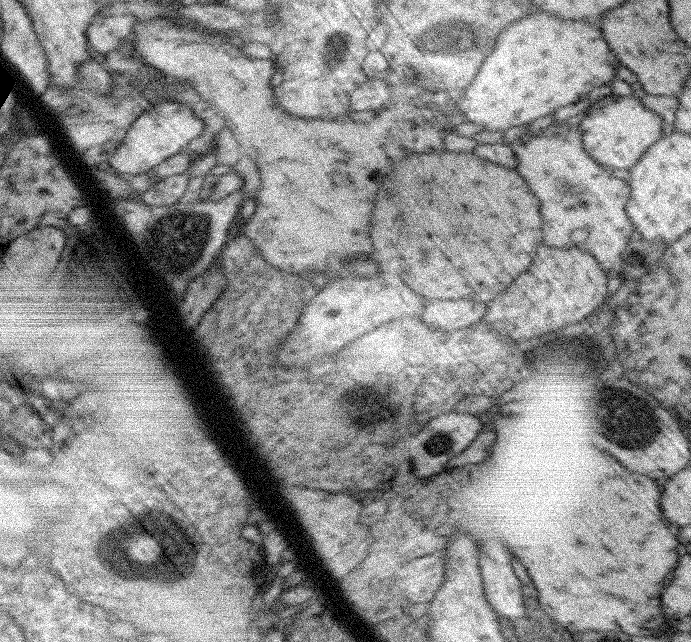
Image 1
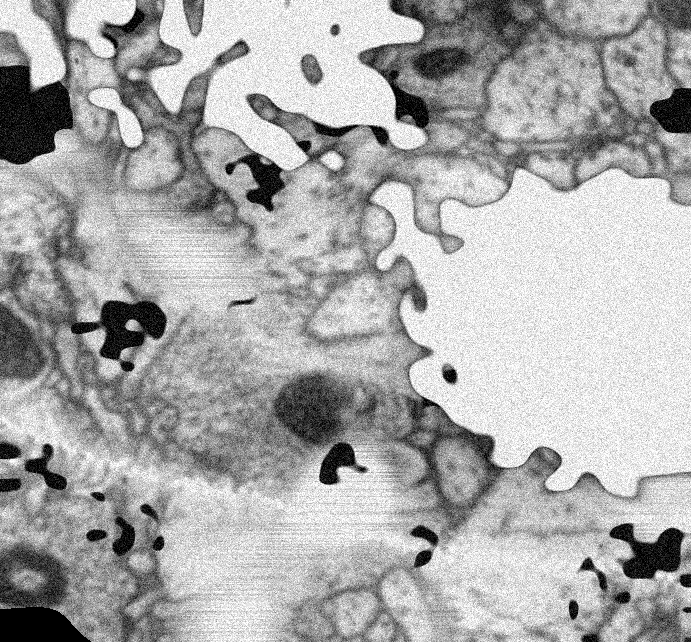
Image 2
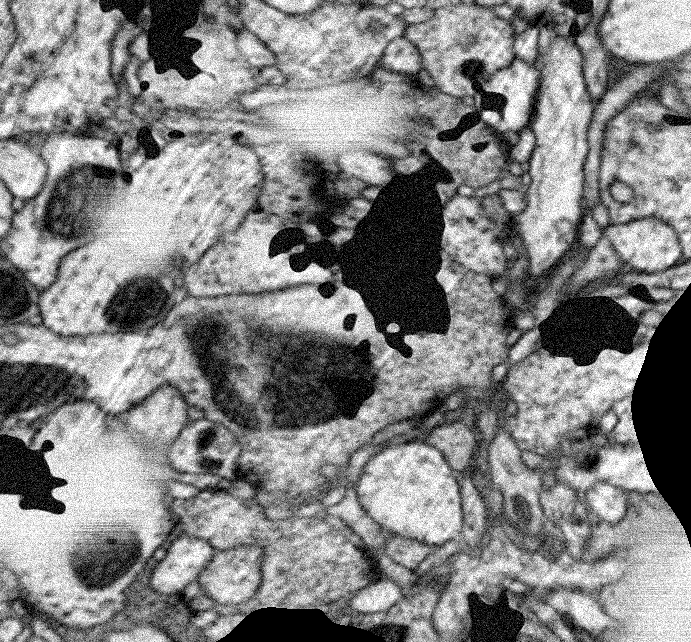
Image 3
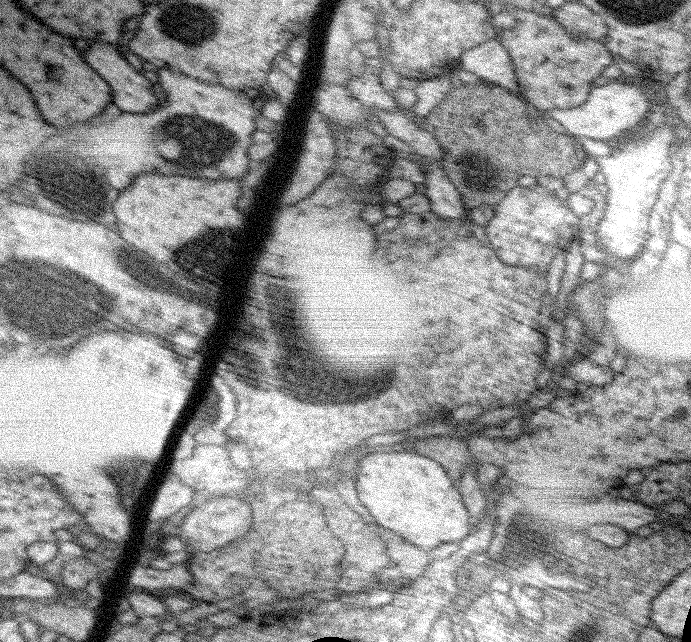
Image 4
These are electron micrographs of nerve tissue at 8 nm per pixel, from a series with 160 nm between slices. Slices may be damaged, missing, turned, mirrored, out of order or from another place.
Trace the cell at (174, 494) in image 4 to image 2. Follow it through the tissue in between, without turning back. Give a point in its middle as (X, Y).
(401, 596)

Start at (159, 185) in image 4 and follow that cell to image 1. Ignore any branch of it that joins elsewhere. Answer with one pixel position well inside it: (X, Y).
(557, 289)

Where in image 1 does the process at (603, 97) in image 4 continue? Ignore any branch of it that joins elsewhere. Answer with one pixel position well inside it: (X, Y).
(157, 133)

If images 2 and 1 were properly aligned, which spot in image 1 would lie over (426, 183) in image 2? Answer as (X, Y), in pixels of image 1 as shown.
(423, 174)

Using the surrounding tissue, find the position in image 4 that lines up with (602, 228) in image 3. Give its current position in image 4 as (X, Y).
(664, 245)

